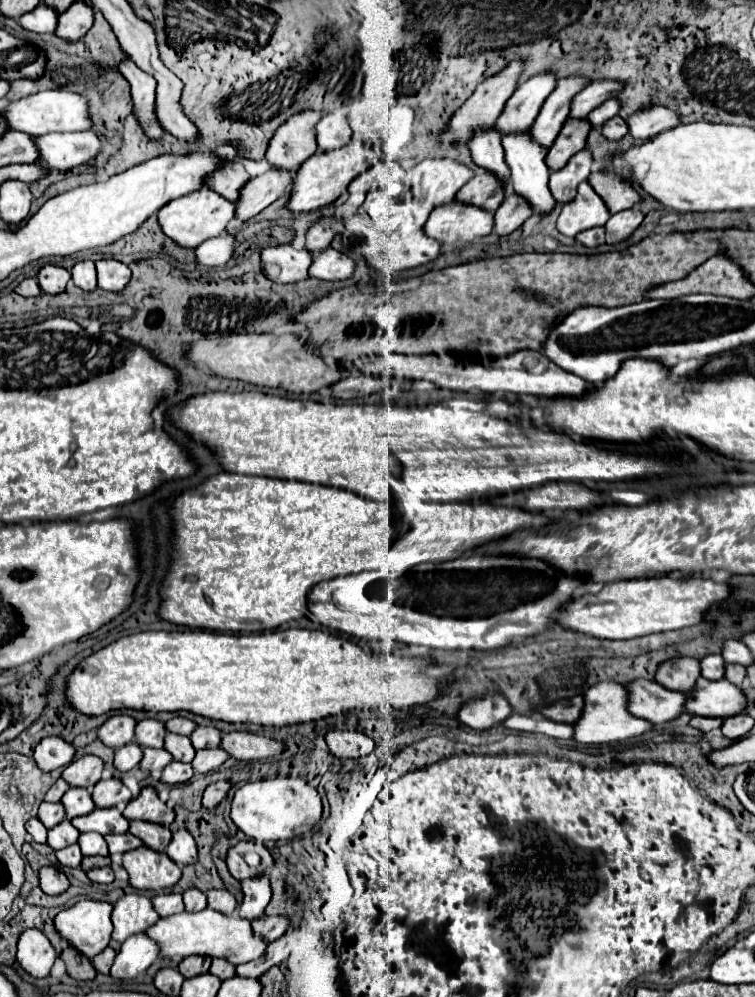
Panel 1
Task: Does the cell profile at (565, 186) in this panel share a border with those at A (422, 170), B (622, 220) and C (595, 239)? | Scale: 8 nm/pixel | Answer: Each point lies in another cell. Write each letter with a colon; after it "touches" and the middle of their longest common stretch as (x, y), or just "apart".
A: apart
B: apart
C: apart

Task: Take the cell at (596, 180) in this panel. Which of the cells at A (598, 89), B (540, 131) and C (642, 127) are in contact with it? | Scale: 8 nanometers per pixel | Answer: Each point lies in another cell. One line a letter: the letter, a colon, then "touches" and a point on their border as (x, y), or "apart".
A: apart
B: apart
C: apart

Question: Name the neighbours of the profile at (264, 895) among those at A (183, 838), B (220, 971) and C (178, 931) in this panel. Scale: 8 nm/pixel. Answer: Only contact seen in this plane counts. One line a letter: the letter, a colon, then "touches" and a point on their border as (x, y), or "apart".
A: apart
B: apart
C: touches (243, 918)

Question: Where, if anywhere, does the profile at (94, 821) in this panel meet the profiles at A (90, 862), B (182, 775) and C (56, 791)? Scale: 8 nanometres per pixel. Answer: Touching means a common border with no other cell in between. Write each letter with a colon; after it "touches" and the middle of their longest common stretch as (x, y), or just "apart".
A: apart
B: apart
C: apart

